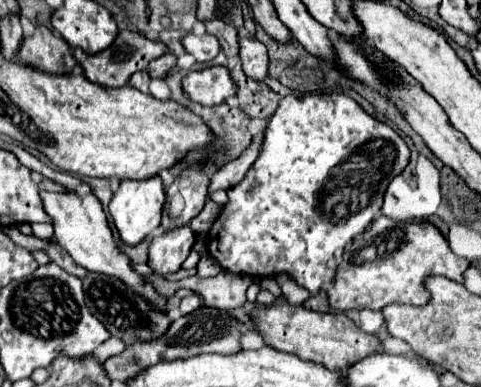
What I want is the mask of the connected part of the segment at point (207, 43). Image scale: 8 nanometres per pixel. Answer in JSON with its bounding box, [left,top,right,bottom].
[183,33,221,61]

